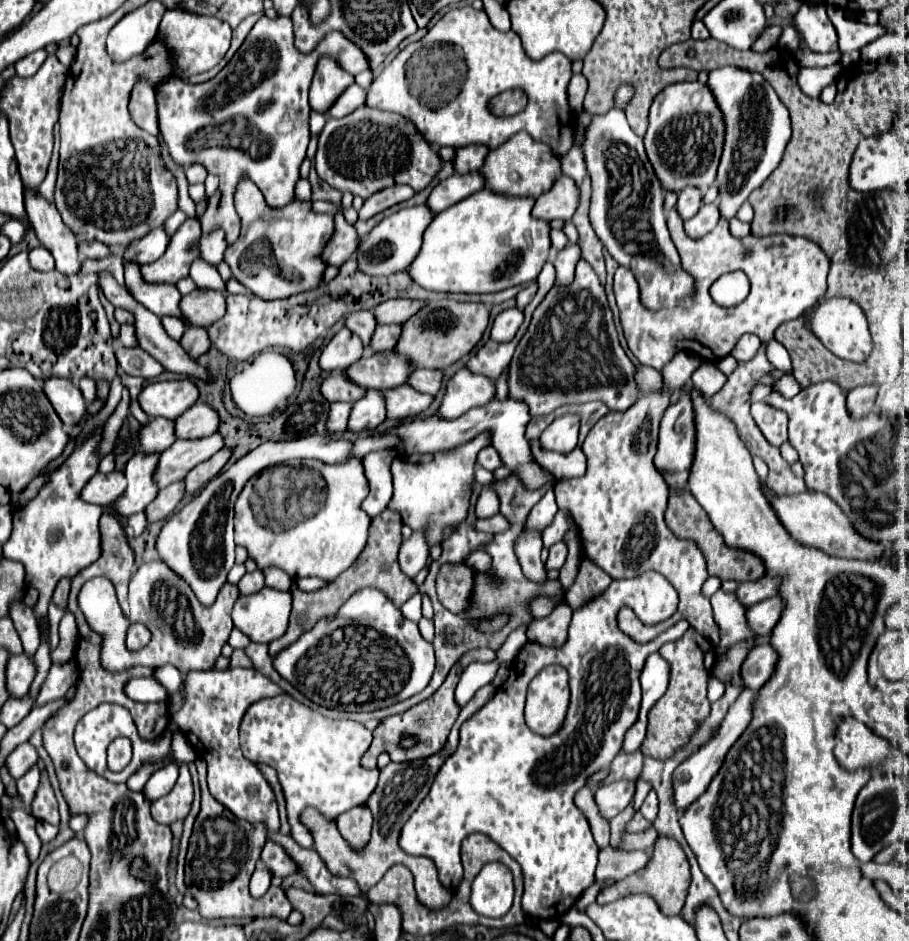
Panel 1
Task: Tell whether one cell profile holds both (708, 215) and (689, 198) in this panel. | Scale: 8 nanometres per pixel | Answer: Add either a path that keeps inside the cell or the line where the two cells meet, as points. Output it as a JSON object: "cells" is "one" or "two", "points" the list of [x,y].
{"cells":"two","points":[[683,220],[691,219],[694,215],[696,215],[696,213],[698,213],[703,204]]}

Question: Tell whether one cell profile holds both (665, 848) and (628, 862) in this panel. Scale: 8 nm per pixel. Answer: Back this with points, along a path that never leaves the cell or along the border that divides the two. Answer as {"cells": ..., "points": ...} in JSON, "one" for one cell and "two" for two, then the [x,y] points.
{"cells":"two","points":[[615,882],[644,869],[651,859],[650,851]]}

